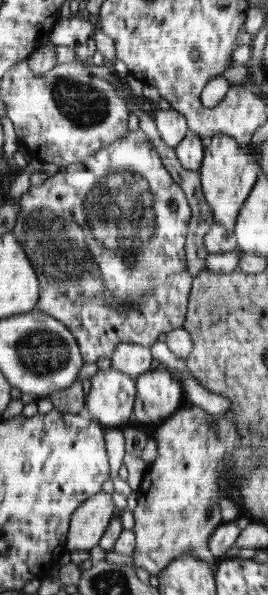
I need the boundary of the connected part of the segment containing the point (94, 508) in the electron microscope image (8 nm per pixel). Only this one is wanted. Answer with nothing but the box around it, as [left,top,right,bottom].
[68,491,118,550]

